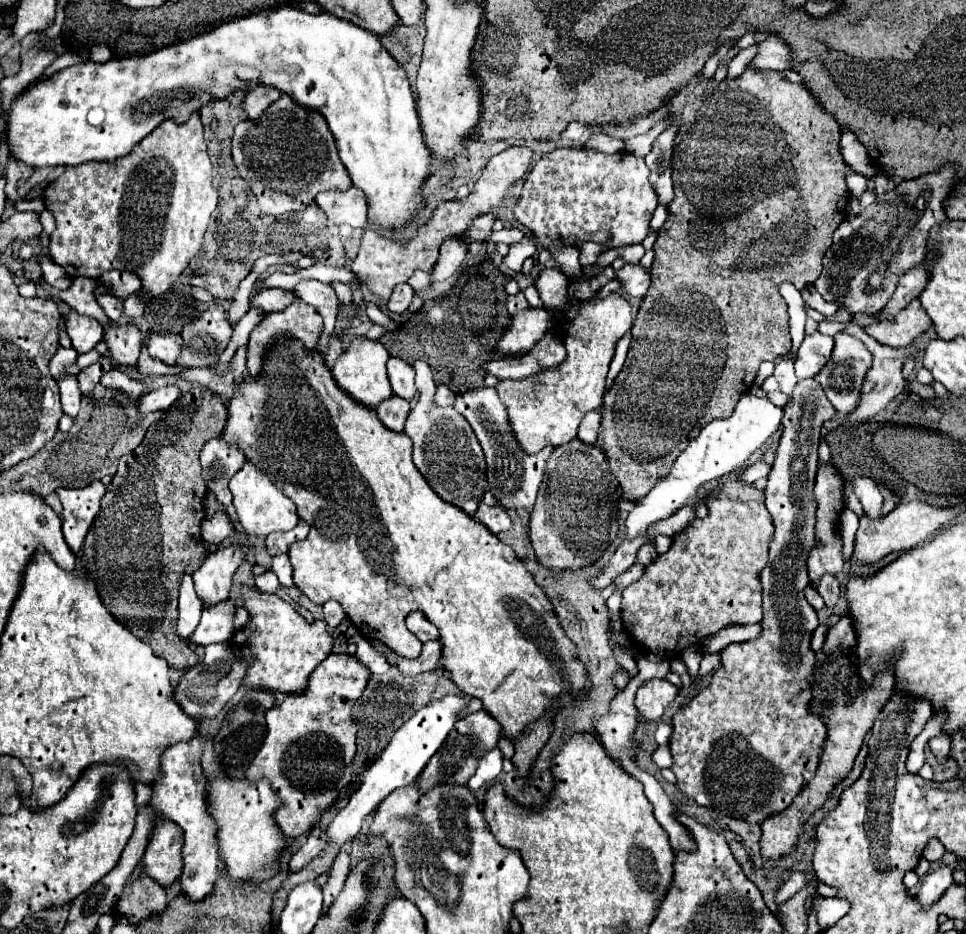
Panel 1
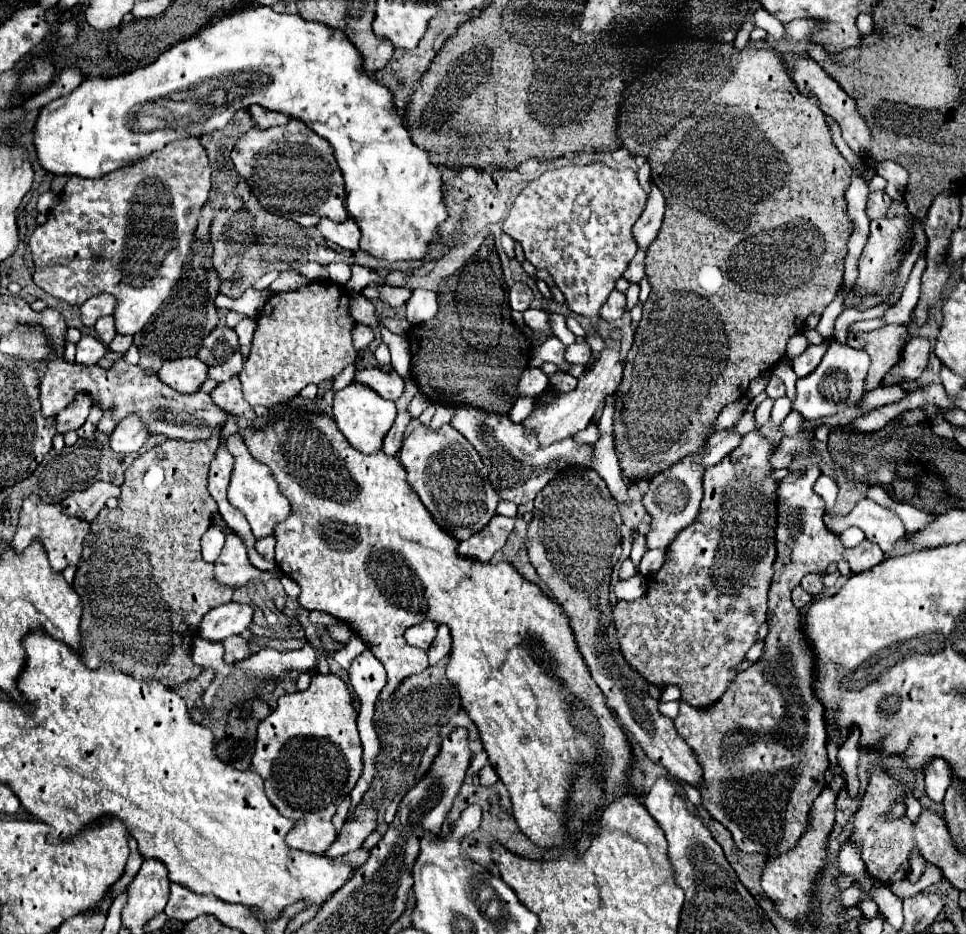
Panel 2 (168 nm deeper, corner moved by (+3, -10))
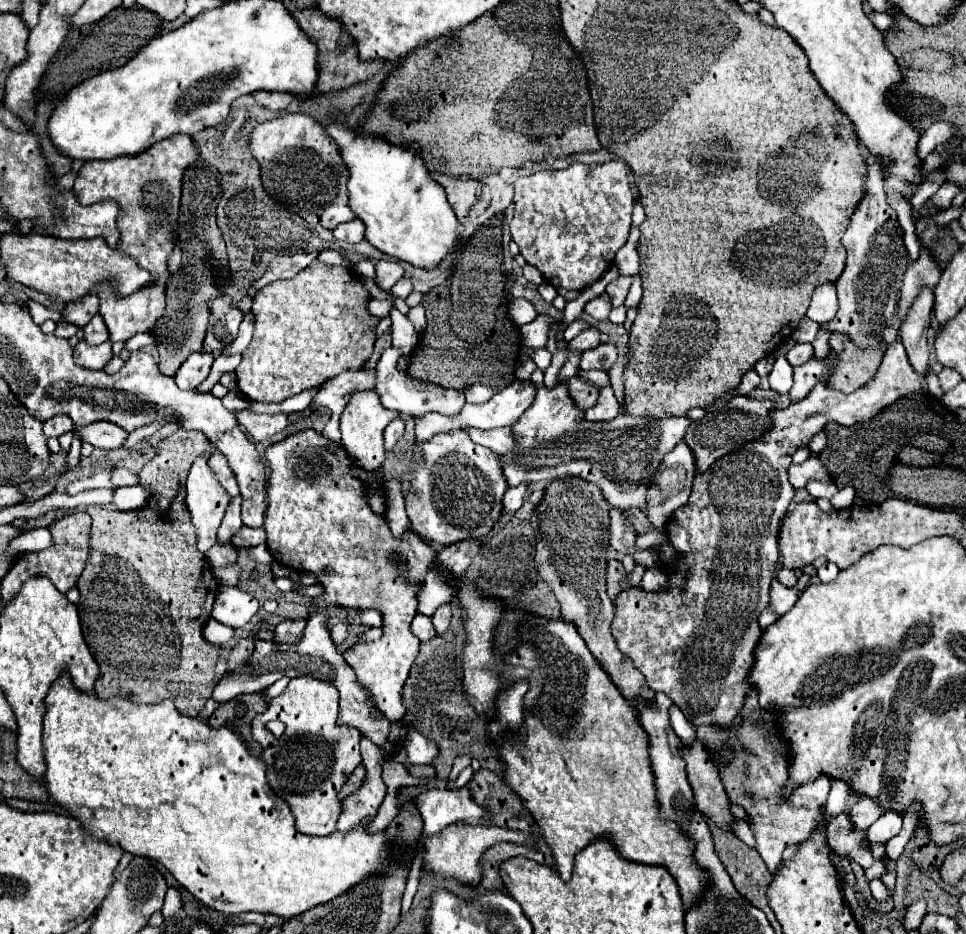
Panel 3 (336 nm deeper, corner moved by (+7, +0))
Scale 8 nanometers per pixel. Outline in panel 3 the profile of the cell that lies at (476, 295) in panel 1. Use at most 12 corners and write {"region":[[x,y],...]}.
{"region":[[500,219],[424,295],[406,373],[444,389],[516,379]]}

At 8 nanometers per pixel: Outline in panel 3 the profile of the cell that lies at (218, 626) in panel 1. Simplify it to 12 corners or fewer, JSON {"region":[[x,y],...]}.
{"region":[[220,587],[212,617],[240,629],[256,615],[258,599]]}

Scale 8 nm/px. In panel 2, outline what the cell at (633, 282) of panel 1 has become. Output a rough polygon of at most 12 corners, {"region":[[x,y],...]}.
{"region":[[618,289],[600,309],[604,319],[618,319],[626,309],[626,295]]}

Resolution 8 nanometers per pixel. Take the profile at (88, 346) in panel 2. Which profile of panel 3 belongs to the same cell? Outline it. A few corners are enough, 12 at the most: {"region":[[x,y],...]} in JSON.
{"region":[[110,341],[74,347],[74,363],[82,369],[100,371],[112,359]]}

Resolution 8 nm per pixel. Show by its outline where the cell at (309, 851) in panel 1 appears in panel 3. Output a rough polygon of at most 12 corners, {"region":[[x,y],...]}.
{"region":[[360,741],[364,785],[342,801],[338,831],[368,823],[384,801],[384,757]]}

